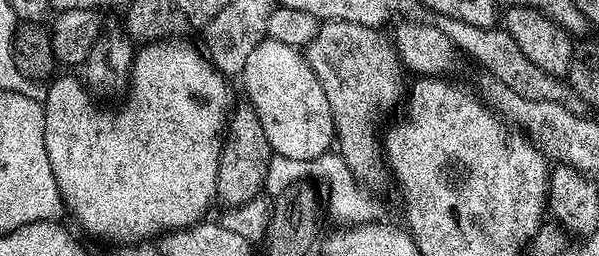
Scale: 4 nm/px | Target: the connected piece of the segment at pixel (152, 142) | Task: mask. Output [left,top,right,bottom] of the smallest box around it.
[42,50,232,239]

